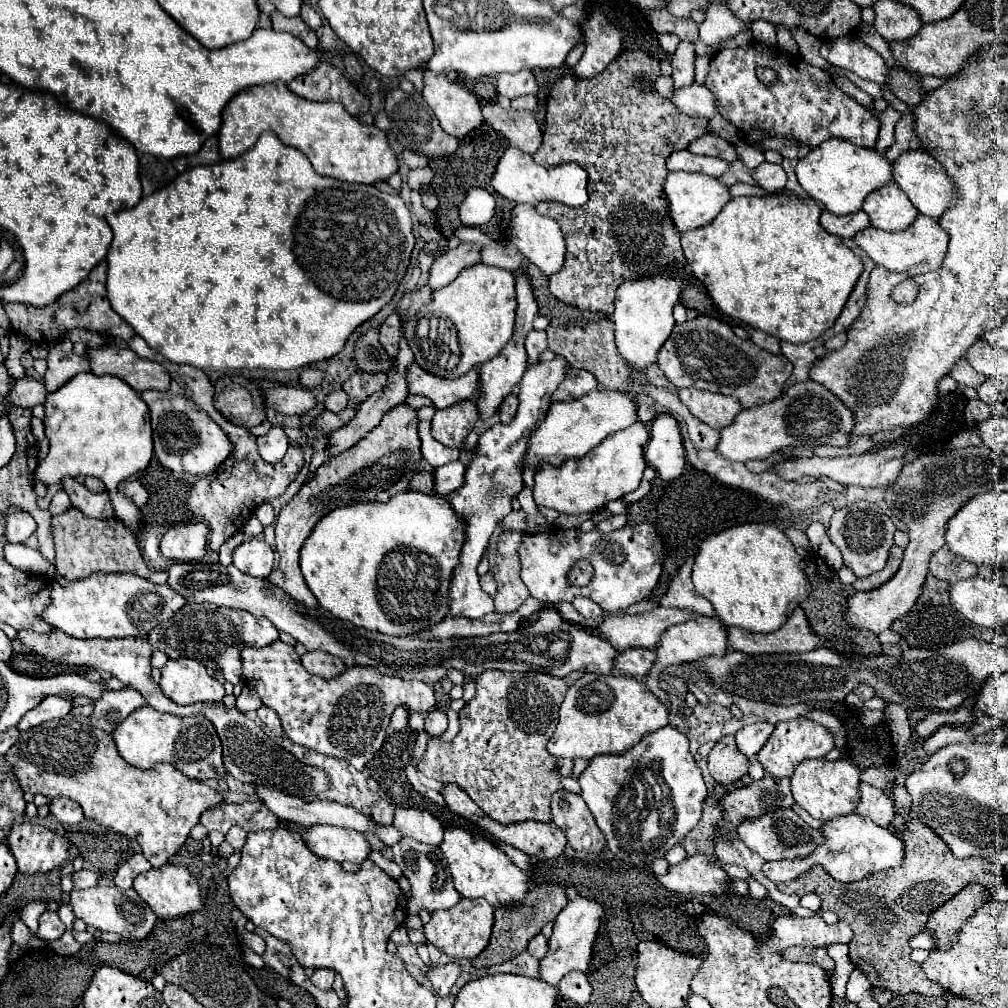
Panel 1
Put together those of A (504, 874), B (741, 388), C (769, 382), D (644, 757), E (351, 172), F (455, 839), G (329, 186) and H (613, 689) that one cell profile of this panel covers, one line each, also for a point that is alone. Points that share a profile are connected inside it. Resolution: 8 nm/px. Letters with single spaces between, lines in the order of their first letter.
A F
B C
D
E
G
H

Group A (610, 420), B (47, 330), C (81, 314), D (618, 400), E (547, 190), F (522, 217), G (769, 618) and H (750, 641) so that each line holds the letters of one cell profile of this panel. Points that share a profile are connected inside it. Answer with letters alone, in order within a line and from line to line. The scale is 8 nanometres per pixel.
A D
B C
E
F
G
H

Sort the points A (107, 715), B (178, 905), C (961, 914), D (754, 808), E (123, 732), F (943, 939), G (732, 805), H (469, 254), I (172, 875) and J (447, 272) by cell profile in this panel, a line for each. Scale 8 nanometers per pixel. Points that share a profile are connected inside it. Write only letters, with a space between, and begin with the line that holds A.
A
B I
C F
D G
E
H J

